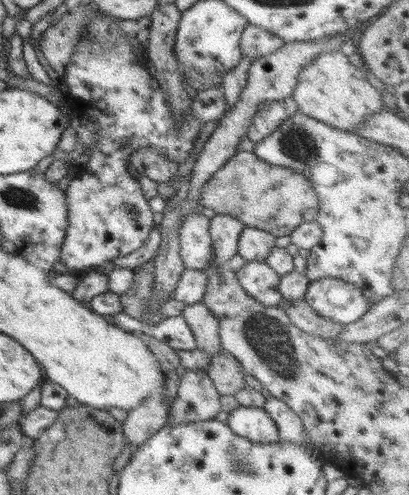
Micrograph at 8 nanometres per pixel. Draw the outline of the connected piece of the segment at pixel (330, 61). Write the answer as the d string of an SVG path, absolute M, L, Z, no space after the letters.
M341 50L325 51L300 69L302 71L298 74L292 99L298 105L298 112L307 117L316 118L335 129L354 134L359 123L386 108L380 93L366 79L365 68L354 67Z

